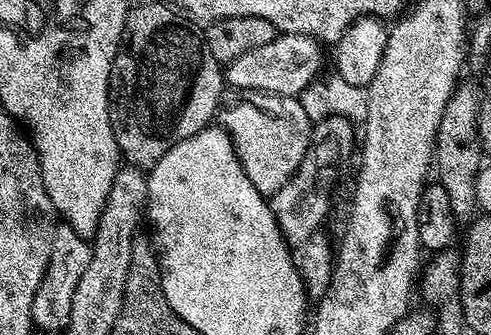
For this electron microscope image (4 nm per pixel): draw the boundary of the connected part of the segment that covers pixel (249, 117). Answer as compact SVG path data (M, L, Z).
M233 90L218 111L218 123L236 144L240 162L252 184L266 197L274 196L299 168L311 145L314 121L306 117L299 98L261 91Z

